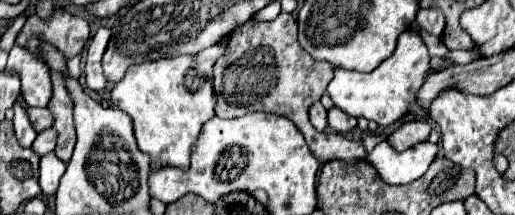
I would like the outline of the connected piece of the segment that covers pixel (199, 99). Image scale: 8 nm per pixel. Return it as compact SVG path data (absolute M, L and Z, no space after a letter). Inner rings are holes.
M211 46L195 56L145 60L127 68L121 82L111 90L111 104L131 116L137 146L151 156L151 168L189 166L189 150L197 142L203 124L215 116L215 94L211 86L213 64L221 56L223 46Z

